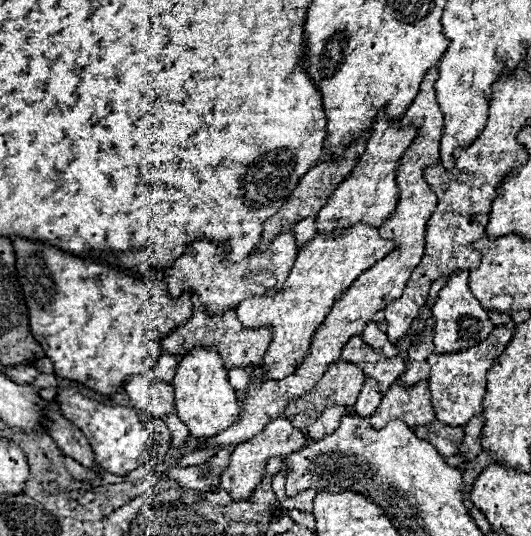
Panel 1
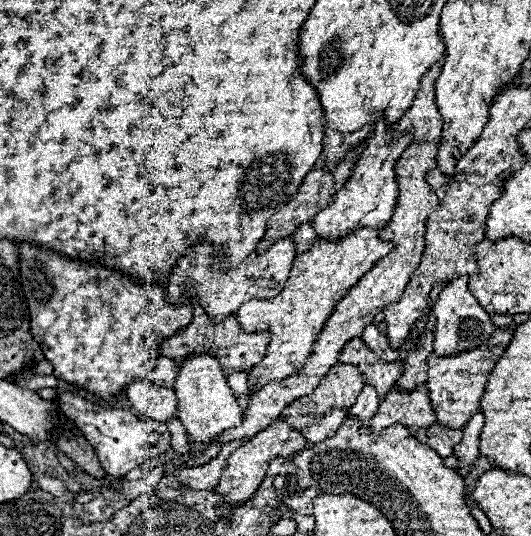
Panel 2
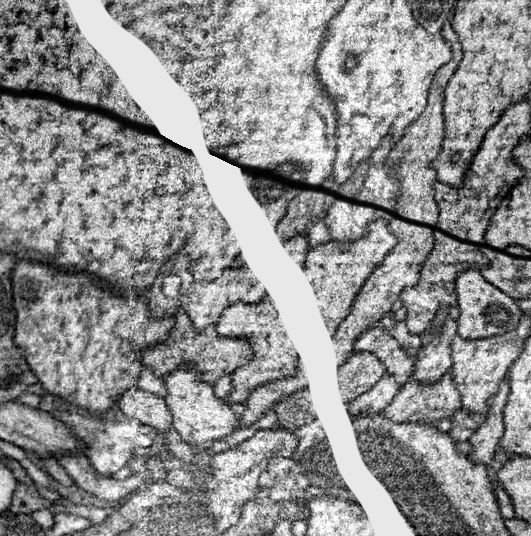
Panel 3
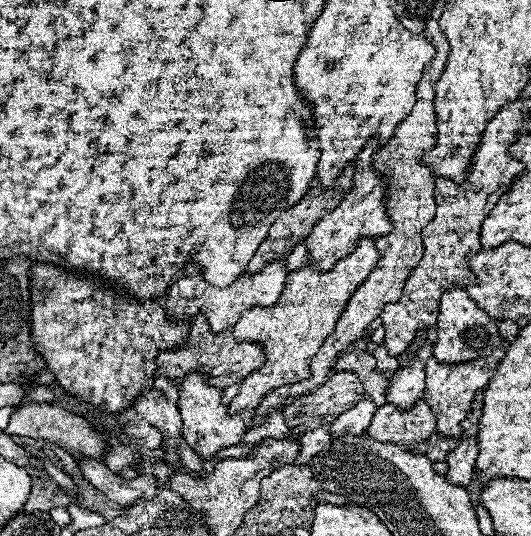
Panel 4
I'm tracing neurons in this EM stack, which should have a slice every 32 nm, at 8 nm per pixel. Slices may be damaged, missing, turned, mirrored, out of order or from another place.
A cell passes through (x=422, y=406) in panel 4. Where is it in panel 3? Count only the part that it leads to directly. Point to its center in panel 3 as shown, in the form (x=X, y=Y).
(x=415, y=404)

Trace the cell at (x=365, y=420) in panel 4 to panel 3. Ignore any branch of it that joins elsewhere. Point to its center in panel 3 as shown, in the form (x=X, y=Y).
(x=376, y=401)

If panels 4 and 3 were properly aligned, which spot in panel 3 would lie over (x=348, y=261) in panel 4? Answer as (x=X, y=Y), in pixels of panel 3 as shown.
(x=363, y=246)

